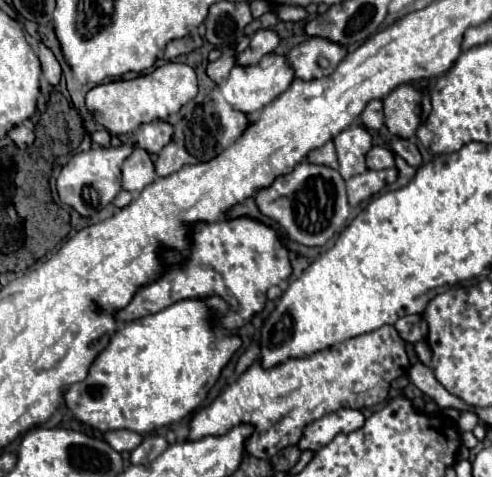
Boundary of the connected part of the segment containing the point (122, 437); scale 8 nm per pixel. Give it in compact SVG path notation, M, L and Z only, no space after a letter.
M109 431L103 435L105 441L115 449L115 451L133 451L137 445L141 445L143 435L139 433L131 433L131 431Z

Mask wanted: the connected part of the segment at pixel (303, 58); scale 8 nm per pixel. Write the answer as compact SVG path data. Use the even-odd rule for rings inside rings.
M307 37L303 43L291 49L287 59L295 69L295 77L311 81L323 75L331 75L345 55L347 49L343 49L343 45L335 45L333 41L323 41L323 37ZM323 57L329 61L329 67L319 65Z

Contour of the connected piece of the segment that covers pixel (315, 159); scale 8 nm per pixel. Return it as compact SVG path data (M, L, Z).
M327 141L327 145L319 147L319 149L313 149L307 159L315 165L325 165L325 167L331 167L331 169L337 169L337 155L335 155L335 147L333 147L333 141Z

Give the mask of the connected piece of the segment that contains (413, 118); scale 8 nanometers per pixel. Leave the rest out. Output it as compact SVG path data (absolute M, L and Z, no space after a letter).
M411 85L395 87L385 99L385 125L391 135L409 139L419 127L421 93Z

